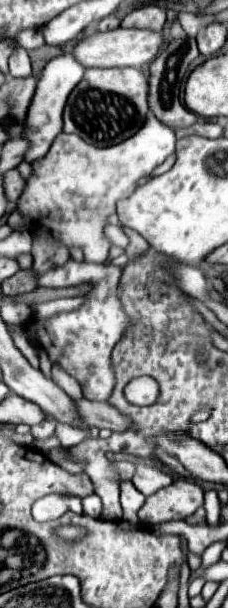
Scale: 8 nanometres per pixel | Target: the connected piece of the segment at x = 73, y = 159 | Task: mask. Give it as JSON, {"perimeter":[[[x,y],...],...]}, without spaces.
{"perimeter":[[[148,113],[140,133],[114,147],[94,147],[84,139],[60,133],[44,159],[32,163],[32,177],[26,179],[24,193],[16,209],[32,219],[32,227],[46,229],[62,245],[80,247],[90,263],[108,259],[110,241],[104,237],[108,217],[116,213],[116,203],[130,197],[138,181],[148,177],[168,155],[174,153],[174,131]]]}

